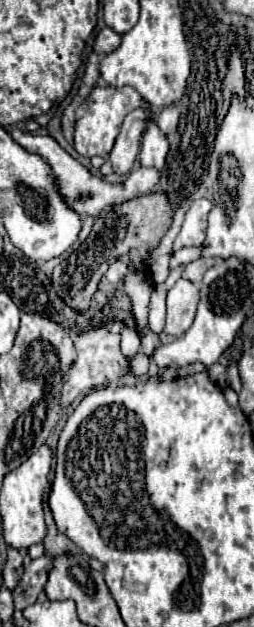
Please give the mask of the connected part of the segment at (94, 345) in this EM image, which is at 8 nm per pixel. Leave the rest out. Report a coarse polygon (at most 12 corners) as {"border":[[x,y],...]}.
{"border":[[74,333],[62,405],[114,385],[130,367],[120,335]]}

